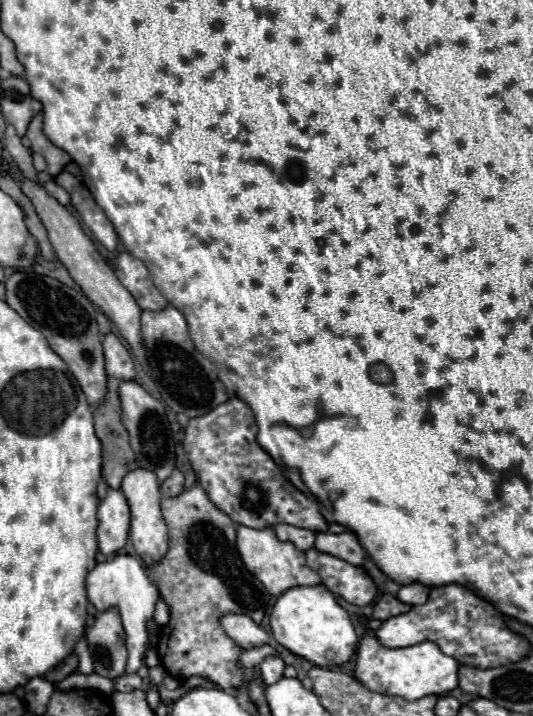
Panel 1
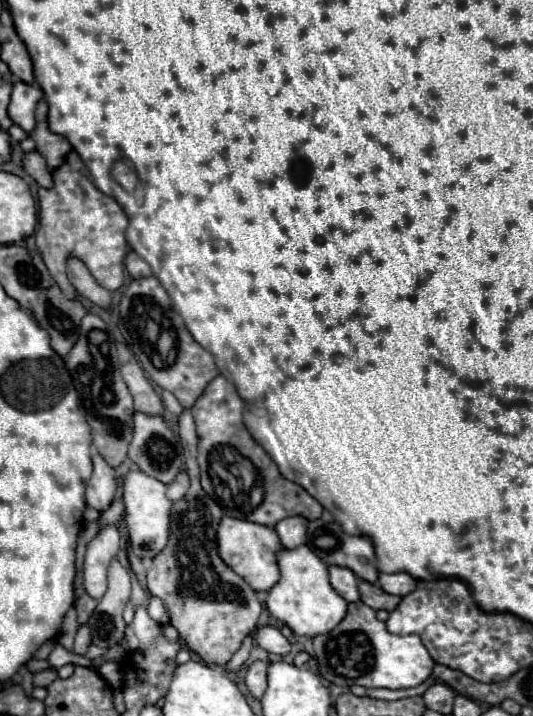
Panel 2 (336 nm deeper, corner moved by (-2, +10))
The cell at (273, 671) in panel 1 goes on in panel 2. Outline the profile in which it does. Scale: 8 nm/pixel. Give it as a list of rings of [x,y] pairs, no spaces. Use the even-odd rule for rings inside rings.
[[[256,660],[252,662],[252,666],[248,668],[248,676],[246,676],[246,686],[250,690],[250,694],[254,698],[262,698],[262,694],[268,688],[268,668],[270,662],[268,660]]]

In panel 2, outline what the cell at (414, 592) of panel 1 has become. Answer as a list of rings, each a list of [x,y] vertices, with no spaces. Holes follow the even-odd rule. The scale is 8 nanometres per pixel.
[[[396,572],[396,574],[380,574],[378,578],[380,586],[384,592],[396,594],[396,596],[406,596],[416,590],[416,580],[406,574],[406,572]]]

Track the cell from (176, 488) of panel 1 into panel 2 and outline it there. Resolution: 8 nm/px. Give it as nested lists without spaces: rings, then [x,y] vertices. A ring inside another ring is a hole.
[[[178,472],[178,476],[168,484],[168,490],[166,490],[166,496],[176,502],[180,500],[186,492],[188,492],[188,486],[190,486],[190,478],[186,472]]]

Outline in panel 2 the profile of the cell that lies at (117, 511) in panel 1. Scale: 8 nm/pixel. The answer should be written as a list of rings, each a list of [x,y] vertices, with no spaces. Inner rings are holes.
[[[92,452],[92,460],[94,472],[86,484],[86,502],[98,512],[104,512],[116,496],[116,476],[114,470],[106,464],[106,460],[98,456],[98,452]]]

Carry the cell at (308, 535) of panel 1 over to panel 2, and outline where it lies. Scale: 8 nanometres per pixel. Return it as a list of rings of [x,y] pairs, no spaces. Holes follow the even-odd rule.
[[[302,516],[284,518],[274,528],[276,528],[284,548],[298,548],[298,546],[306,544],[306,528],[308,528],[306,518],[302,518]]]

